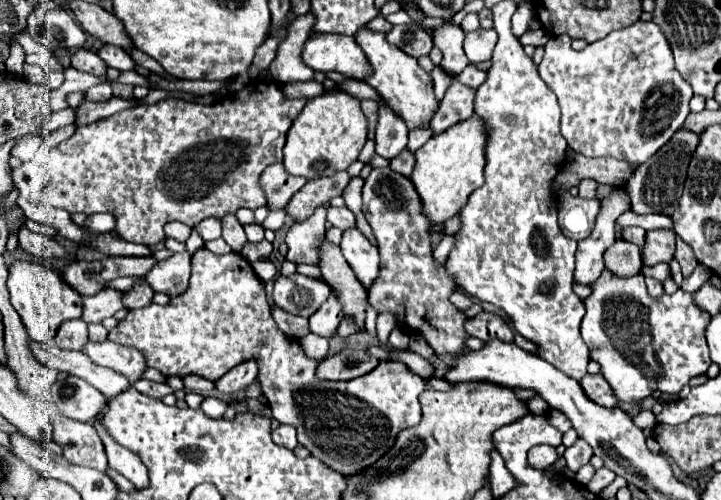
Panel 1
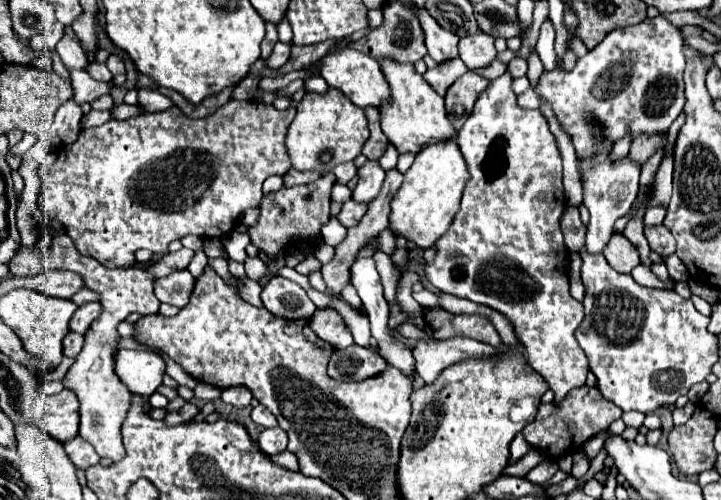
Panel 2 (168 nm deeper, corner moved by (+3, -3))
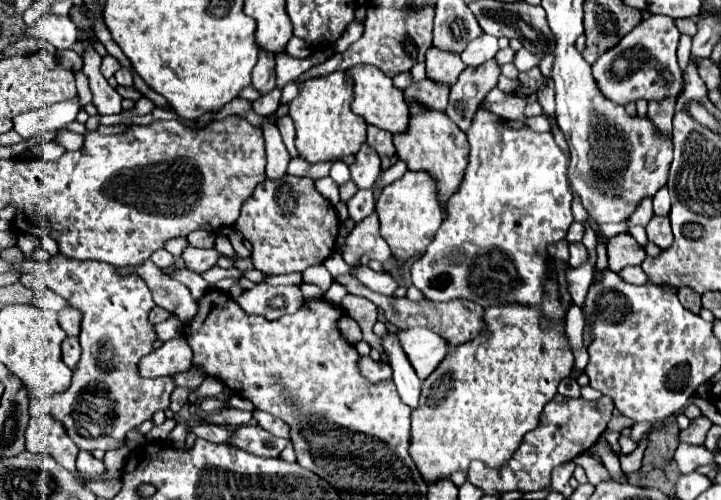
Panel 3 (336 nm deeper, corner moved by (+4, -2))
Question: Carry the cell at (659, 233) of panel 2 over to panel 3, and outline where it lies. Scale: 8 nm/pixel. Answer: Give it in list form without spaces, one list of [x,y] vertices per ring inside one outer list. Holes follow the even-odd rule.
[[[654,216],[650,220],[650,224],[646,226],[646,232],[648,232],[648,240],[654,242],[656,246],[660,246],[662,250],[668,248],[672,244],[672,240],[674,240],[670,220],[666,216]]]

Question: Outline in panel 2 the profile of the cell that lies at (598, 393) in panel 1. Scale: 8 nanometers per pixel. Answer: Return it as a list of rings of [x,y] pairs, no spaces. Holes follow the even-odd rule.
[[[579,387],[579,389],[573,389],[571,393],[567,393],[565,401],[561,401],[561,405],[543,403],[539,407],[537,419],[533,423],[529,423],[523,429],[523,433],[525,433],[525,439],[529,441],[529,445],[533,445],[543,455],[557,461],[563,455],[583,449],[585,441],[595,437],[601,429],[607,429],[611,421],[621,417],[621,413],[623,411],[617,409],[617,405],[613,405],[611,401],[605,401],[595,387]]]

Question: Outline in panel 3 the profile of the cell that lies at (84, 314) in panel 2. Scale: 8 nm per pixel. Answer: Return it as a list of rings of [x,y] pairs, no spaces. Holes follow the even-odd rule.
[[[64,308],[58,312],[58,322],[62,330],[68,336],[78,336],[80,334],[80,322],[82,322],[82,312],[76,308]]]

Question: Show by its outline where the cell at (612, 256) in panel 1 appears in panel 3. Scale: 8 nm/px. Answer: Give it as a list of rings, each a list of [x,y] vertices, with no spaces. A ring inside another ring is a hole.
[[[628,232],[616,234],[608,240],[608,266],[612,268],[612,272],[620,272],[626,266],[642,264],[644,258],[644,248]]]

